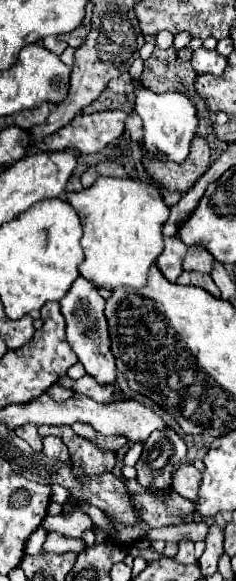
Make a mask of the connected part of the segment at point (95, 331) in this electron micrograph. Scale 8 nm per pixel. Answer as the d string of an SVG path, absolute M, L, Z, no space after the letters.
M77 277L67 295L59 301L61 313L67 321L67 341L71 349L75 351L77 359L83 363L85 371L99 381L99 385L113 385L113 399L125 399L121 393L121 387L117 385L117 367L115 367L115 355L111 353L111 335L107 317L103 313L105 299L99 295L97 287L93 287L85 277Z

